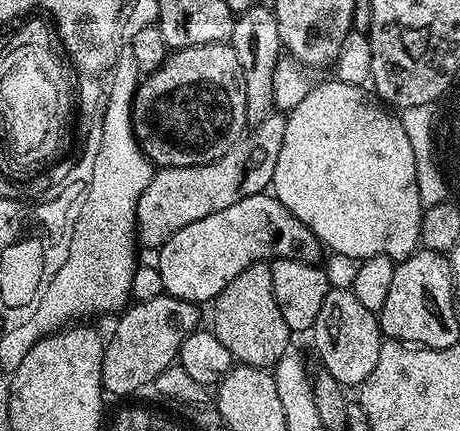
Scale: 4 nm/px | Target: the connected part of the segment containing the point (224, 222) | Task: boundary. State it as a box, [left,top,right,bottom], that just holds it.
[156,195,336,298]

